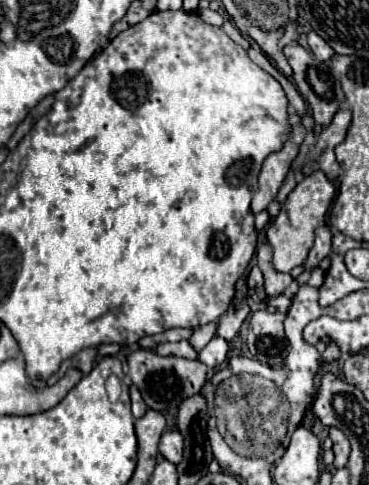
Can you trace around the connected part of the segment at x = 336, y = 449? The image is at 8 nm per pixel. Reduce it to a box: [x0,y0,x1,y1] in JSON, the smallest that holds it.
[329,427,351,469]

